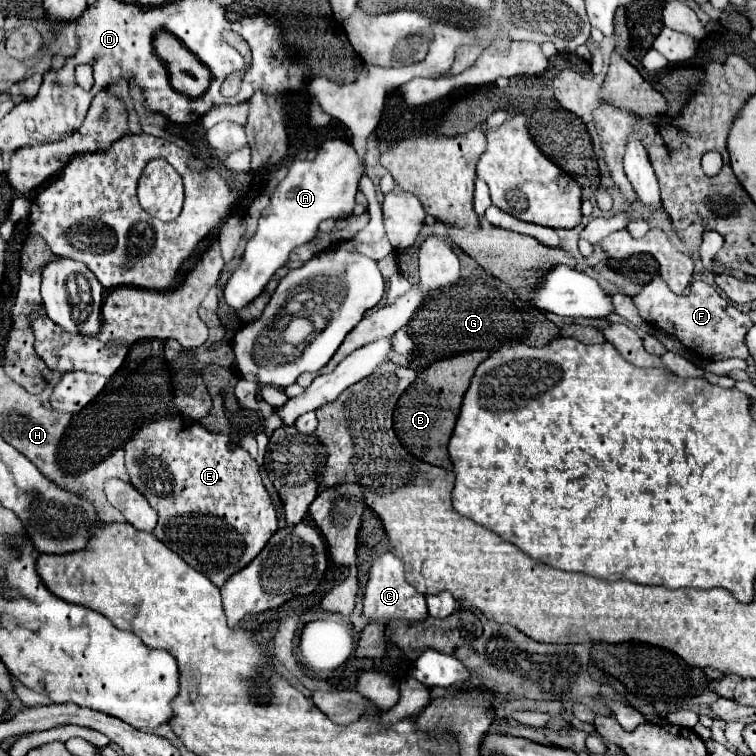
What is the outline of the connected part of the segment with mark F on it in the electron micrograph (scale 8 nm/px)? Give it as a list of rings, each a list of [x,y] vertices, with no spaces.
[[[653,278],[647,286],[643,286],[643,290],[637,296],[633,296],[633,302],[645,322],[671,334],[685,348],[689,348],[705,360],[749,358],[745,344],[745,334],[753,326],[749,314],[731,306],[725,298],[719,296],[719,292],[713,286],[701,280],[693,282],[689,296],[677,296],[661,278]]]

